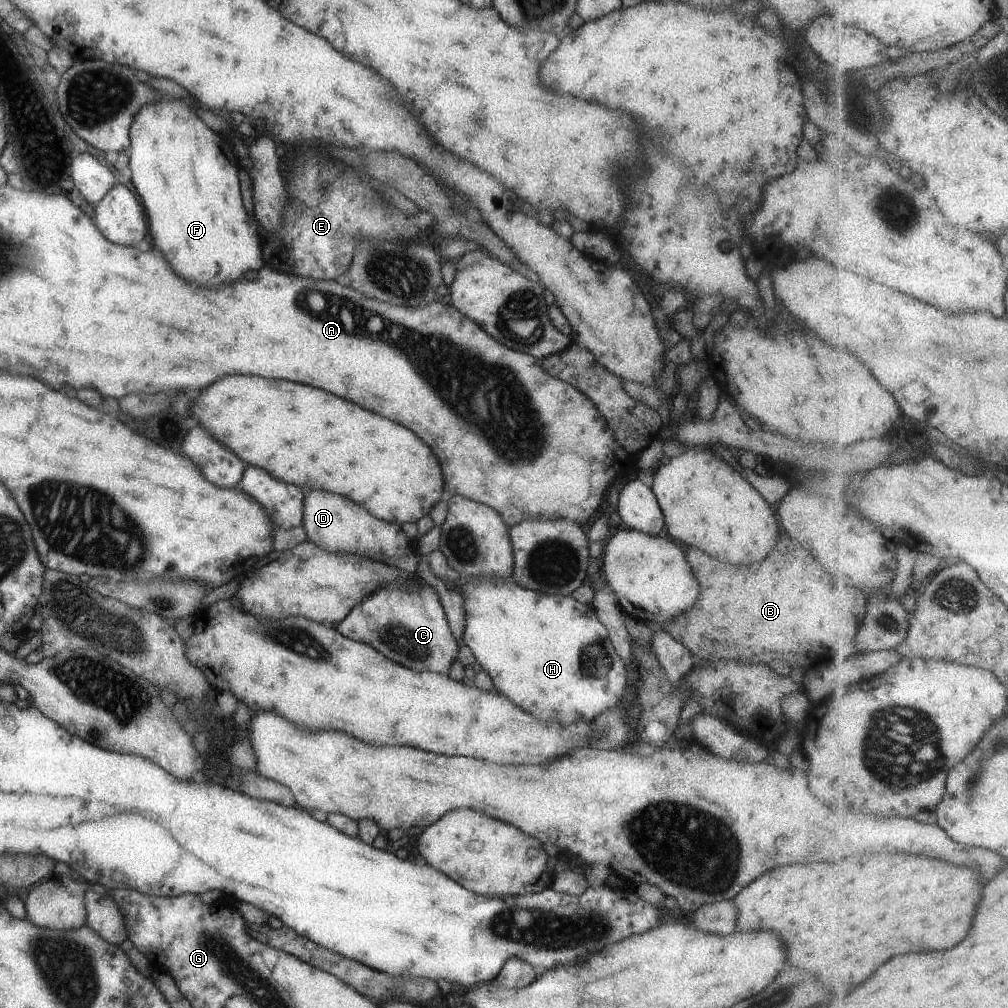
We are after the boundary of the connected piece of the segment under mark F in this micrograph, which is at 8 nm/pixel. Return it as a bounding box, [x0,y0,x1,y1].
[128,95,264,286]

